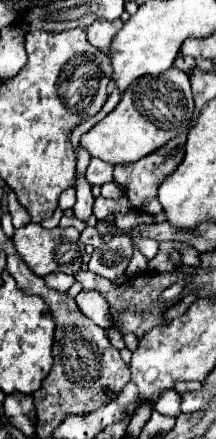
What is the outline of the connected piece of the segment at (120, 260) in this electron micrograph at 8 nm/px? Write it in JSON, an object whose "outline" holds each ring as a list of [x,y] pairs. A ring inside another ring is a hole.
{"outline":[[[120,234],[112,236],[108,242],[104,242],[100,248],[92,252],[88,268],[98,276],[104,276],[112,284],[116,284],[124,276],[130,258],[132,258],[132,238]]]}

